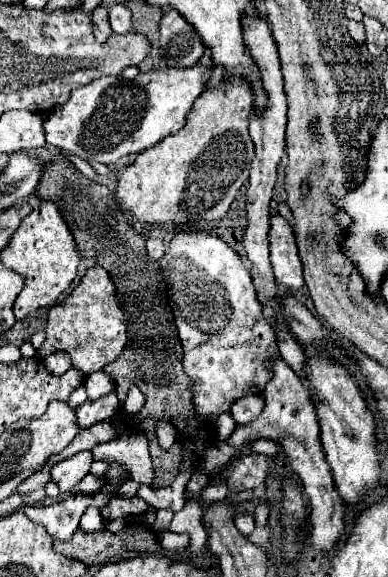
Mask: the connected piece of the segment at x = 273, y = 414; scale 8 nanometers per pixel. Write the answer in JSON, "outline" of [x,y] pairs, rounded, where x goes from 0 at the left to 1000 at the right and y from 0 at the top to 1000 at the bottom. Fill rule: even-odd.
{"outline":[[[729,622],[704,626],[704,646],[709,646],[704,650],[709,657],[698,657],[678,678],[678,688],[683,688],[678,716],[662,726],[652,726],[647,733],[611,737],[606,747],[595,750],[595,757],[585,761],[585,768],[601,775],[626,775],[626,771],[652,768],[657,761],[704,761],[735,778],[740,802],[771,823],[781,847],[796,858],[802,910],[807,910],[802,945],[827,958],[848,958],[889,920],[889,910],[884,910],[889,875],[874,865],[869,847],[858,844],[853,813],[848,813],[832,778],[827,778],[812,702],[802,698],[796,678],[786,674],[771,650],[760,650],[760,643],[750,643],[750,636]]]}

